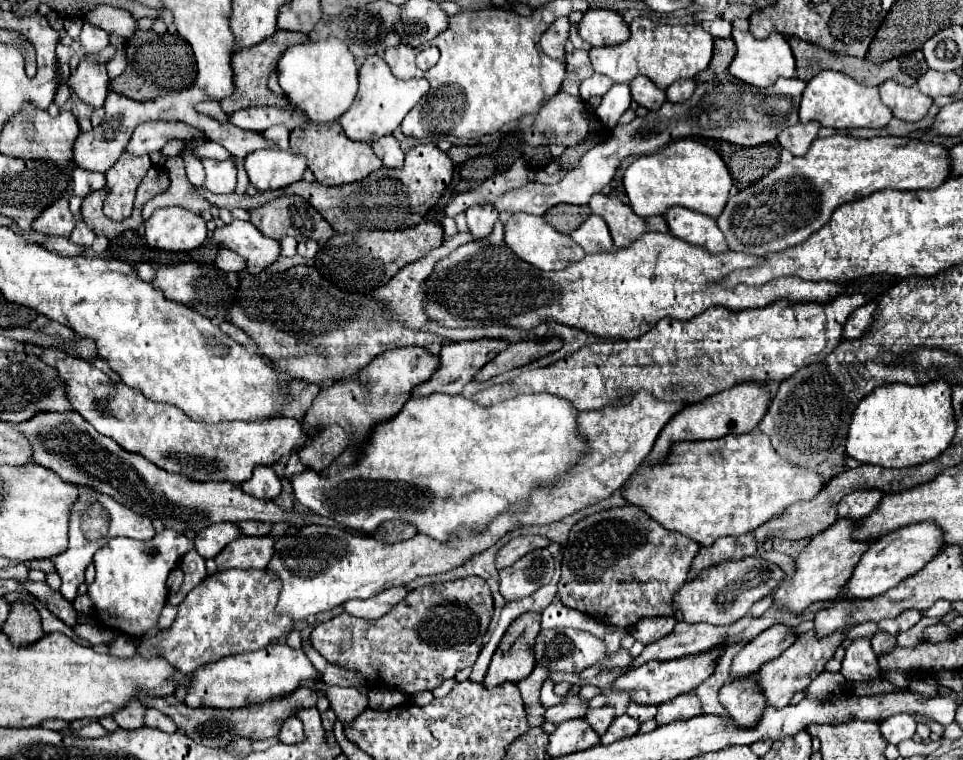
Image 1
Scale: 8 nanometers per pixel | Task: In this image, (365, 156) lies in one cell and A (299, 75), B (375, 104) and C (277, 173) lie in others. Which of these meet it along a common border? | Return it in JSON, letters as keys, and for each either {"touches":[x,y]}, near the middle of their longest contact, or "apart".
{"A":{"touches":[322,123]},"B":{"touches":[351,138]},"C":{"touches":[300,154]}}

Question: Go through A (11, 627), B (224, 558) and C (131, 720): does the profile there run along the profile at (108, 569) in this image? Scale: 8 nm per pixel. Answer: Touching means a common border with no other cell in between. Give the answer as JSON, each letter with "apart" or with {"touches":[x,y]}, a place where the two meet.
{"A":"apart","B":"apart","C":"apart"}

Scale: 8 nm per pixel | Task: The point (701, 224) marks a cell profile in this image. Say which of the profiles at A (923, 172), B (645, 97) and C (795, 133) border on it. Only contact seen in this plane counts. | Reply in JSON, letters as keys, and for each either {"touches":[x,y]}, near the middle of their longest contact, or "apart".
{"A":{"touches":[722,233]},"B":"apart","C":"apart"}

